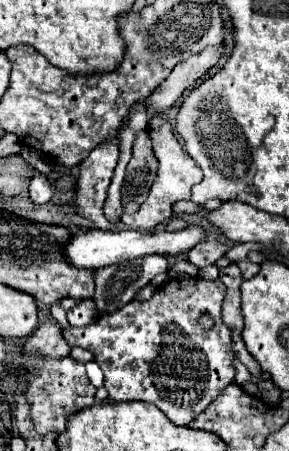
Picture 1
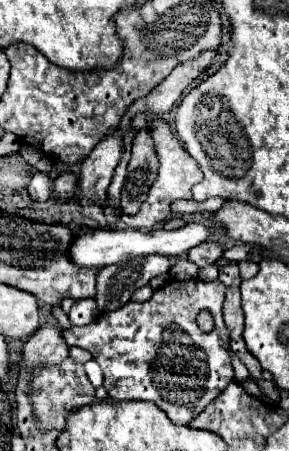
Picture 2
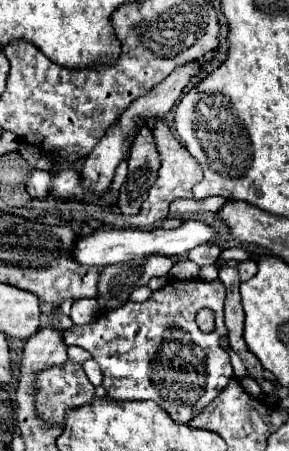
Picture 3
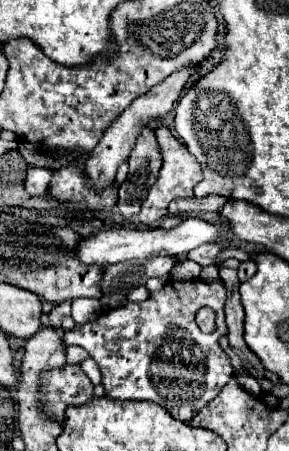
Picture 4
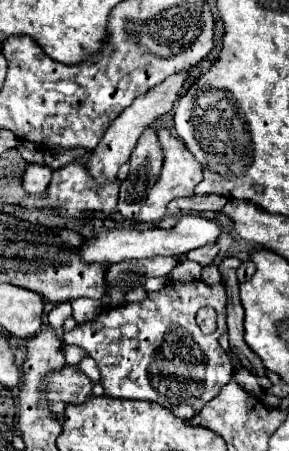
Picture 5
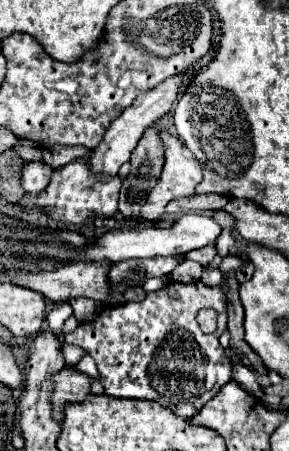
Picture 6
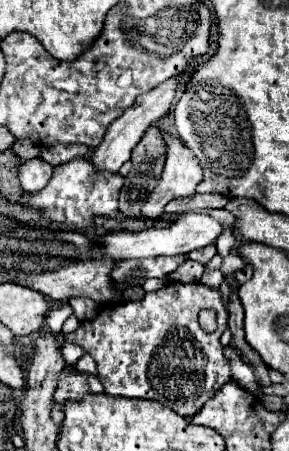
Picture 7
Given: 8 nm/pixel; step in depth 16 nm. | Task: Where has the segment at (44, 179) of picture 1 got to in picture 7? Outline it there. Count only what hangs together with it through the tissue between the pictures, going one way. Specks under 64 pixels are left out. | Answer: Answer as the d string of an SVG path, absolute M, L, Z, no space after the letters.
M42 158L22 160L18 166L20 184L28 192L36 192L36 190L44 188L44 184L48 184L48 180L50 180L50 174L52 174L52 166Z

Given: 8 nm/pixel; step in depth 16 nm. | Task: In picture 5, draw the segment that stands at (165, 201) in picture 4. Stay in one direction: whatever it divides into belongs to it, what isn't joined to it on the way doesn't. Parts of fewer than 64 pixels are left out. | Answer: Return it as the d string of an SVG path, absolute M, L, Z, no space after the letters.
M158 130L158 136L160 136L160 142L162 142L162 148L164 148L164 166L162 166L162 174L156 182L156 186L150 190L138 218L134 218L136 222L158 222L164 212L166 212L166 204L174 198L182 198L182 196L192 196L194 194L194 186L202 180L202 166L200 162L192 156L192 152L188 152L188 148L178 140L178 138L172 138L172 134L168 130Z

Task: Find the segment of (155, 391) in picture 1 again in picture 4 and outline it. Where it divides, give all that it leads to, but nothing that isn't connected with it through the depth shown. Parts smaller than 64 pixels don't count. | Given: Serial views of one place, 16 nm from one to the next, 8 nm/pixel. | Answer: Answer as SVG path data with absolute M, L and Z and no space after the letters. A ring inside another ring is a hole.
M202 280L168 282L162 290L150 292L148 300L126 302L120 308L106 310L96 320L76 326L70 332L64 332L62 338L64 344L82 346L96 360L102 372L102 386L106 390L106 396L116 400L150 400L170 410L174 418L190 422L212 398L218 396L222 386L226 386L234 374L230 356L218 344L218 338L228 332L224 322L224 302L226 302L226 288L222 282L216 284L206 284ZM204 306L216 310L216 330L212 334L202 334L202 330L194 320L196 312Z

